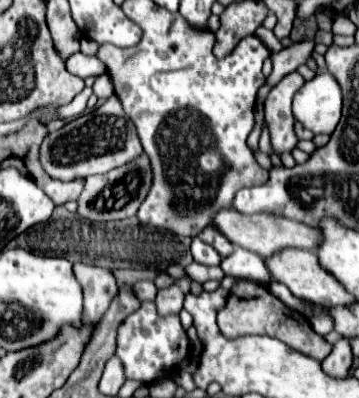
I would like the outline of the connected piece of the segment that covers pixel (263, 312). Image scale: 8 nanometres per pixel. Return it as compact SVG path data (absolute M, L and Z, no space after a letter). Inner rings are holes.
M252 281L234 283L234 287L228 293L226 305L218 311L218 327L226 339L236 339L236 337L244 337L244 335L276 337L276 339L284 341L286 345L290 345L292 349L296 349L316 361L322 361L330 353L330 343L326 343L318 333L314 333L314 329L310 327L308 319L302 313L286 307L278 297L274 297L270 293L268 287L264 287L260 283L252 283Z

